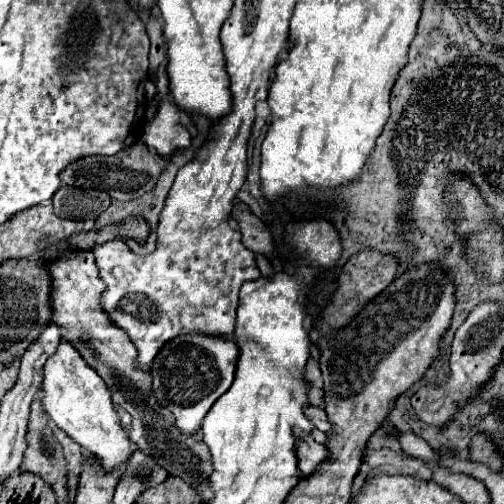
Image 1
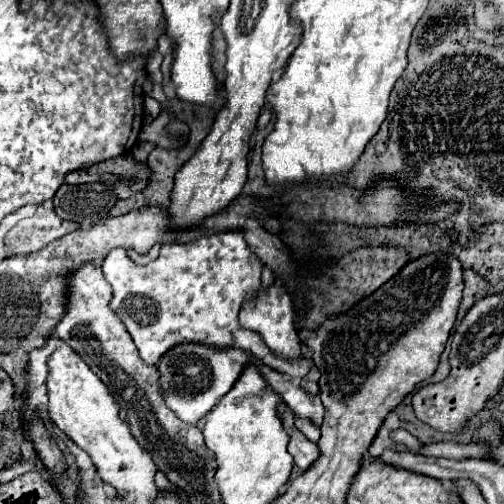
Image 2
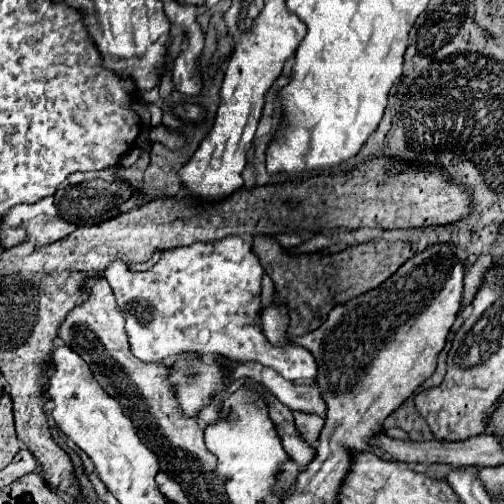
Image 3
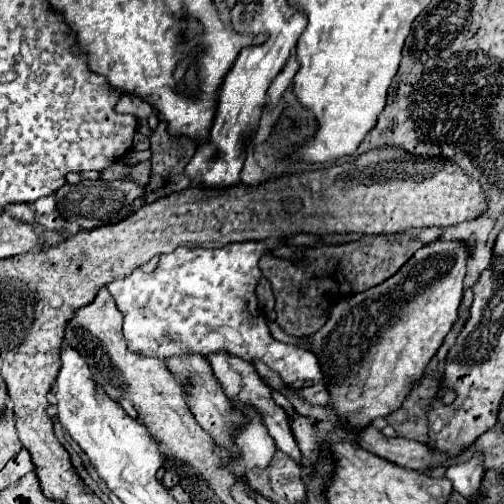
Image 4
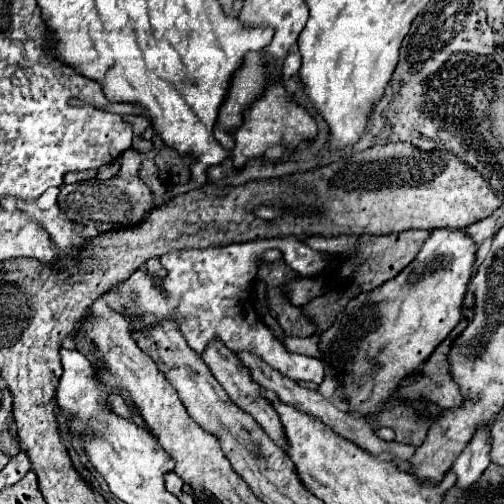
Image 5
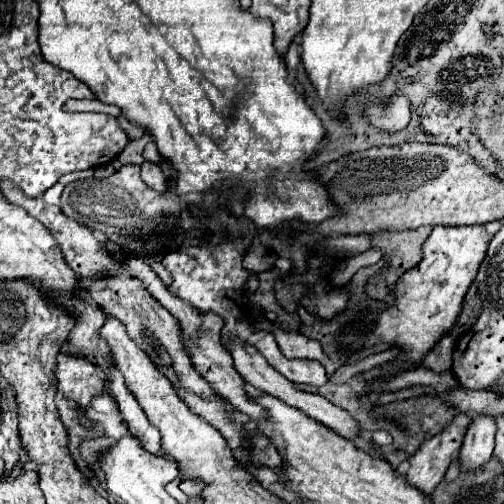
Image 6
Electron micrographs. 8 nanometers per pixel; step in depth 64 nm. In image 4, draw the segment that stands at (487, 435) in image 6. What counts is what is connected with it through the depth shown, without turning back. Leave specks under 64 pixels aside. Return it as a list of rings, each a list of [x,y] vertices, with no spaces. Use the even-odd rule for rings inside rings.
[[[476,454],[470,462],[450,466],[446,470],[446,478],[452,482],[454,490],[460,492],[462,496],[476,496],[476,492],[480,490],[482,478],[484,478],[482,456]]]

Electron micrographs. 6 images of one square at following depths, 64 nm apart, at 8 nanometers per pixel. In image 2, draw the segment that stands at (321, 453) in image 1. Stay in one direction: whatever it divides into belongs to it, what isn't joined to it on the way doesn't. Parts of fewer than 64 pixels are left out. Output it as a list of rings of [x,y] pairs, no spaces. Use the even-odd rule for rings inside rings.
[[[290,410],[282,412],[282,420],[284,420],[284,428],[290,434],[290,444],[288,444],[288,452],[294,456],[294,464],[306,472],[318,458],[320,448],[310,442],[296,426],[294,426],[294,414]]]

